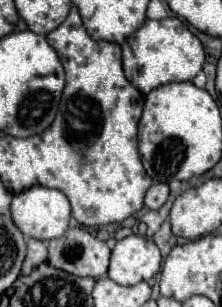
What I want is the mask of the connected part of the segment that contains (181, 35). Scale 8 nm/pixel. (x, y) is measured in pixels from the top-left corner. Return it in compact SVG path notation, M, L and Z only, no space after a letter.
M179 18L145 20L145 24L123 44L123 70L127 80L141 92L149 94L153 88L169 82L193 80L205 62L205 50L199 38Z

